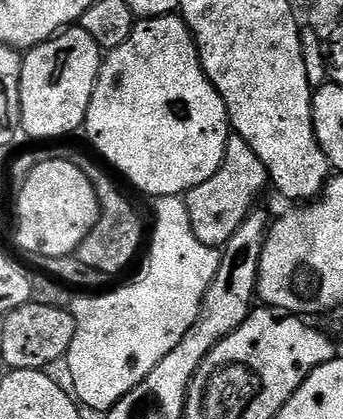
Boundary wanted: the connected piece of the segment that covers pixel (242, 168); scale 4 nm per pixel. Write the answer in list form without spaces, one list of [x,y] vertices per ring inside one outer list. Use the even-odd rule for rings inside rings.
[[[231,134],[226,143],[226,156],[220,169],[216,169],[216,173],[212,173],[212,177],[208,177],[204,185],[196,185],[184,196],[188,217],[192,221],[192,233],[196,233],[196,237],[200,237],[204,245],[219,249],[225,247],[227,241],[236,233],[236,229],[240,229],[250,212],[255,210],[257,203],[254,202],[267,187],[268,176],[264,169],[264,161],[260,161],[260,157],[252,153],[244,137]]]

